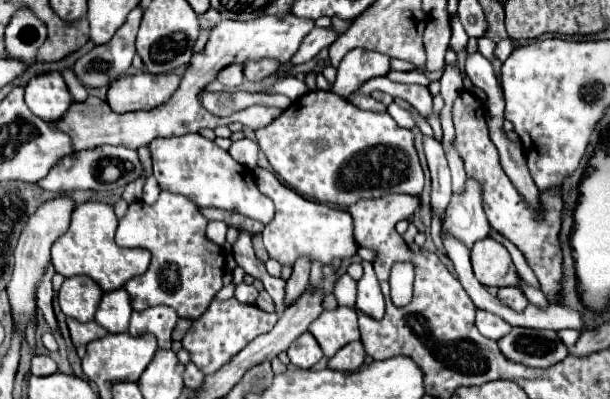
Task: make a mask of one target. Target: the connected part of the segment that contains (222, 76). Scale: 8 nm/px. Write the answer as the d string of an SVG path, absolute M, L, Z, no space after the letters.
M239 64L227 66L225 70L221 70L217 74L217 80L227 88L237 88L243 82L243 66L239 66Z

